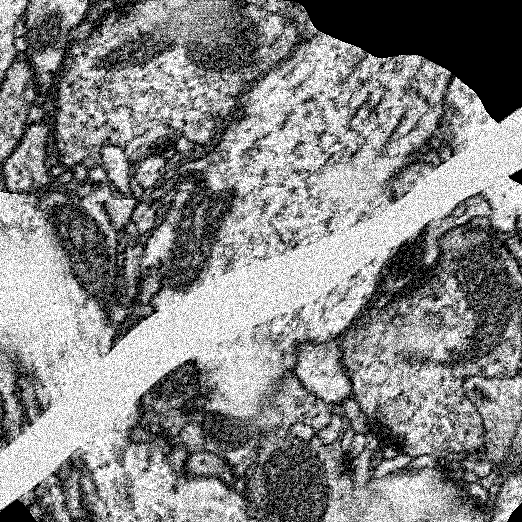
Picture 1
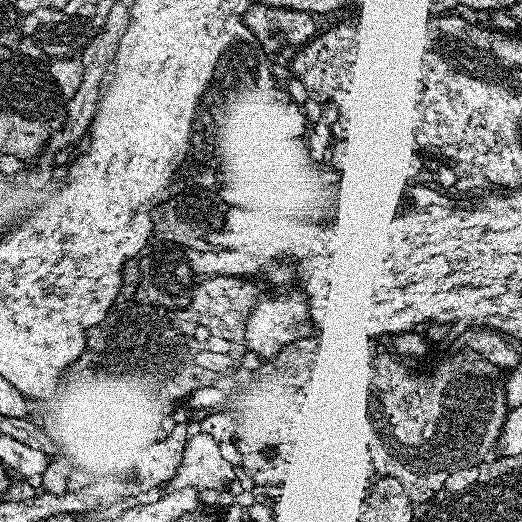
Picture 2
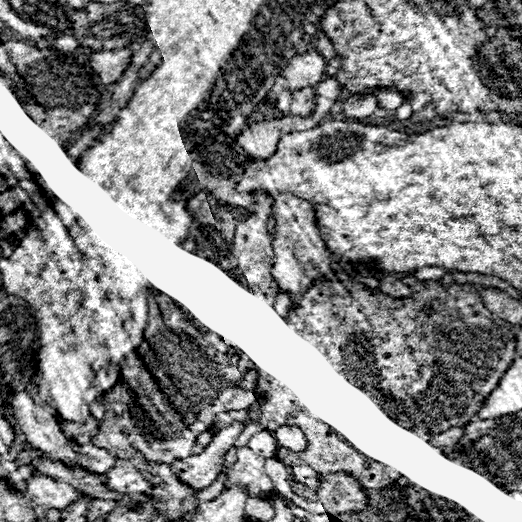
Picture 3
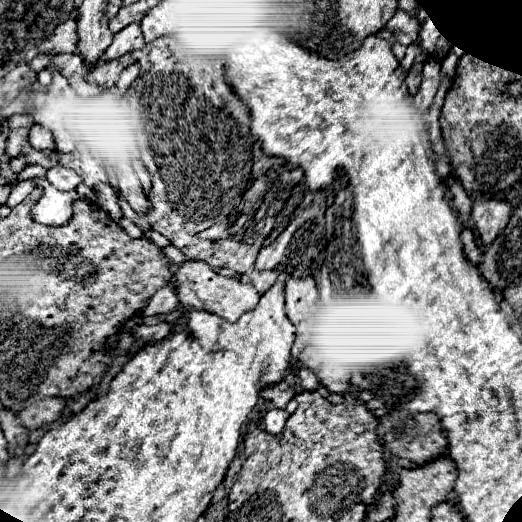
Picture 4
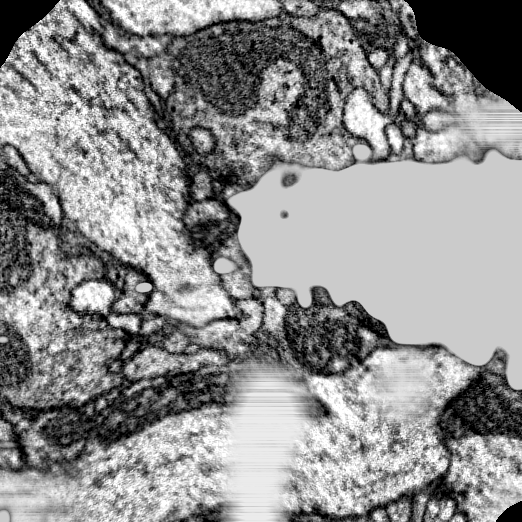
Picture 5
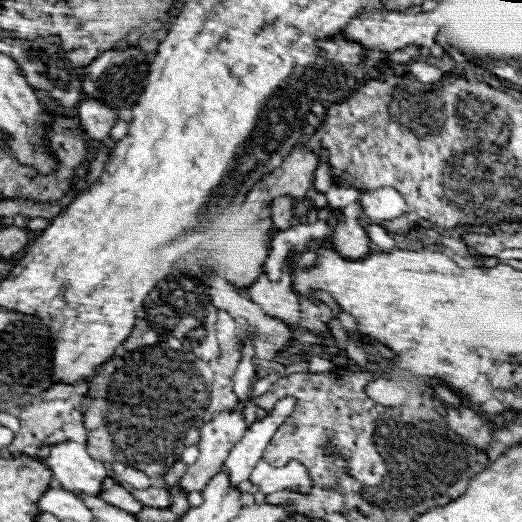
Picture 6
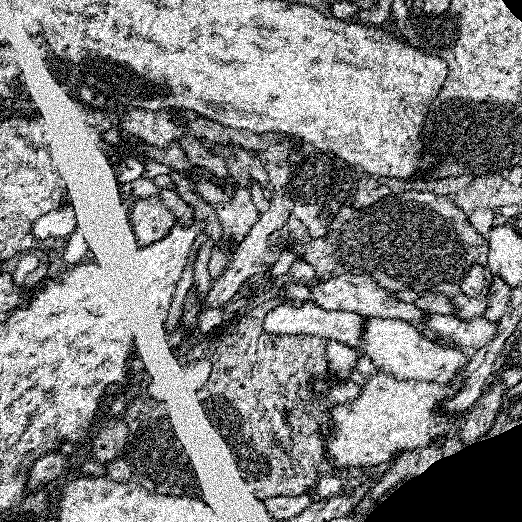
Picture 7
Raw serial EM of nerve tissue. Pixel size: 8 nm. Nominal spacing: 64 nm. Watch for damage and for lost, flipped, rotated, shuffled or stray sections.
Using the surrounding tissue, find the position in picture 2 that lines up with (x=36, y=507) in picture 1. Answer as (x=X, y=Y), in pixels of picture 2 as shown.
(x=20, y=167)

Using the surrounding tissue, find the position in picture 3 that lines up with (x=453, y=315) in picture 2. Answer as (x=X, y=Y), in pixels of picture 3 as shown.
(x=455, y=269)

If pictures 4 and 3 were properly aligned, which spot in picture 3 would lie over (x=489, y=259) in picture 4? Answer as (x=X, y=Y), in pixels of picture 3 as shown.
(x=145, y=40)

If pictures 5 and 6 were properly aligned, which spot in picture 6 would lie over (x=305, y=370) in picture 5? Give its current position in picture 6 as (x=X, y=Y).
(x=170, y=274)

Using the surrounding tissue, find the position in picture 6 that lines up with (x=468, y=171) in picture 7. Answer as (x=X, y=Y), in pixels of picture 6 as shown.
(x=48, y=388)

